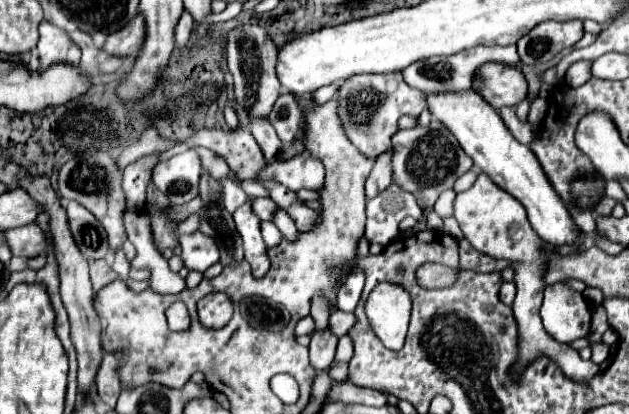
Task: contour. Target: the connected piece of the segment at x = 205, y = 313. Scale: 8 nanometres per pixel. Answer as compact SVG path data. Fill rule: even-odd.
M211 293L205 295L197 303L197 313L201 325L207 325L211 329L219 329L221 325L227 325L233 317L233 303L227 293Z

